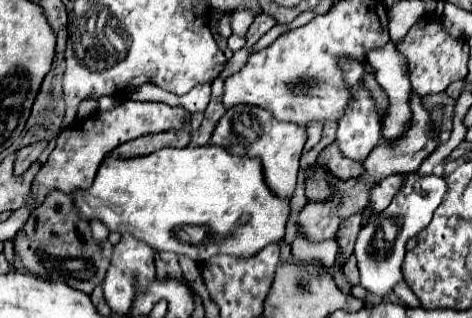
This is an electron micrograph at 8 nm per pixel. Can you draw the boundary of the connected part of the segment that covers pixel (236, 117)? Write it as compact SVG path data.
M240 104L236 108L226 110L226 114L220 118L220 122L216 124L216 128L210 136L210 144L218 144L218 136L228 138L228 144L224 144L224 148L232 156L260 158L262 168L264 168L266 186L272 188L272 192L276 192L278 198L290 200L290 196L296 188L296 176L300 170L298 162L300 162L300 154L302 154L302 148L306 142L306 130L302 126L278 122L272 118L272 114L268 114L266 110L262 110L258 106Z

